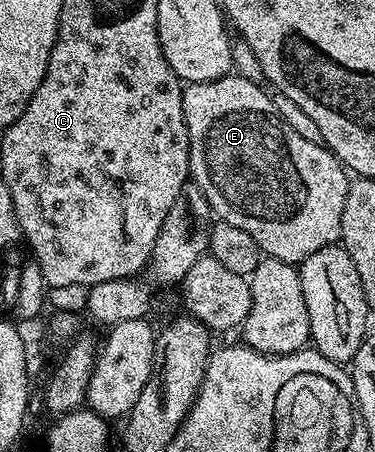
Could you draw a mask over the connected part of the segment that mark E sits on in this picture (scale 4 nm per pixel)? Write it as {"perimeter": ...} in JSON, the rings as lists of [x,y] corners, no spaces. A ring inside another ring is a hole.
{"perimeter":[[[230,73],[215,81],[191,83],[184,88],[183,117],[187,121],[187,137],[189,138],[189,177],[191,182],[201,190],[203,197],[207,197],[209,208],[213,210],[214,216],[220,222],[235,225],[239,229],[244,229],[250,237],[255,237],[255,245],[261,251],[262,256],[299,265],[304,259],[311,257],[311,253],[315,253],[324,247],[334,246],[340,240],[341,226],[343,225],[343,205],[347,205],[347,193],[351,179],[346,168],[342,167],[328,147],[299,137],[299,133],[295,133],[295,129],[291,129],[291,125],[287,125],[287,121],[283,121],[283,117],[279,117],[270,92],[264,86],[261,88],[261,85],[260,82],[244,79],[239,74]]]}

